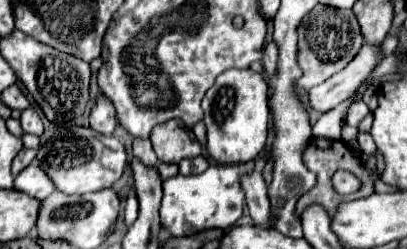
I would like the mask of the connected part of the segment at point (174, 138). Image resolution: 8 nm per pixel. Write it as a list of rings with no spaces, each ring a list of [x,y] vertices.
[[[181,120],[157,124],[149,140],[153,144],[153,152],[157,154],[159,162],[179,164],[183,158],[195,158],[203,152],[197,138],[185,128]]]

